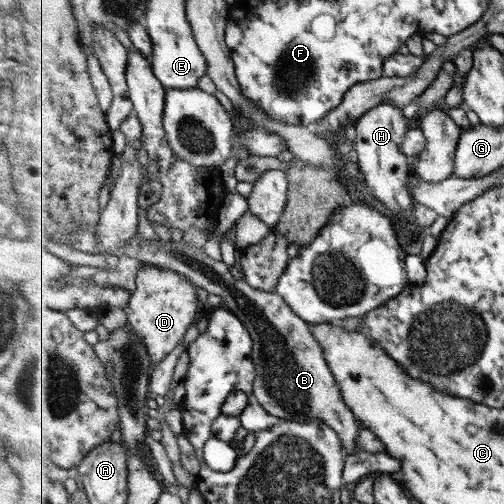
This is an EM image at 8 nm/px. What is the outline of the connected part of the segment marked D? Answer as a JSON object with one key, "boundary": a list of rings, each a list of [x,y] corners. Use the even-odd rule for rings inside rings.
{"boundary":[[[139,267],[137,271],[136,289],[125,313],[133,333],[145,341],[153,368],[165,361],[183,343],[187,330],[201,314],[197,290],[190,283],[189,278],[172,269],[161,271],[155,267]]]}

